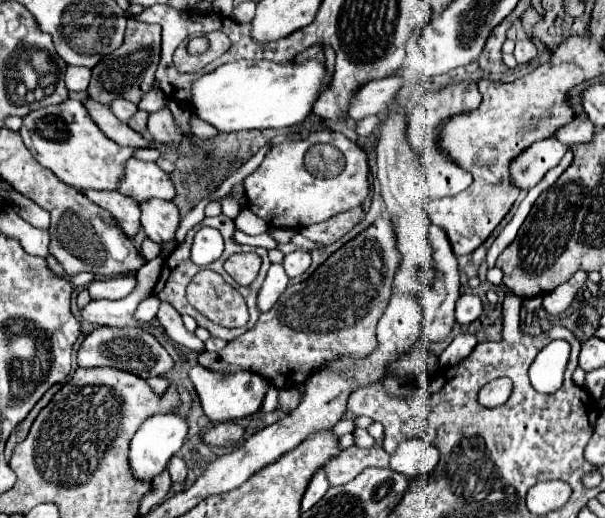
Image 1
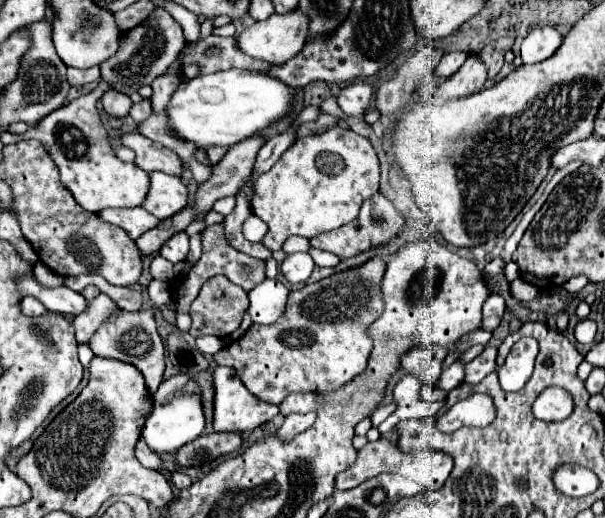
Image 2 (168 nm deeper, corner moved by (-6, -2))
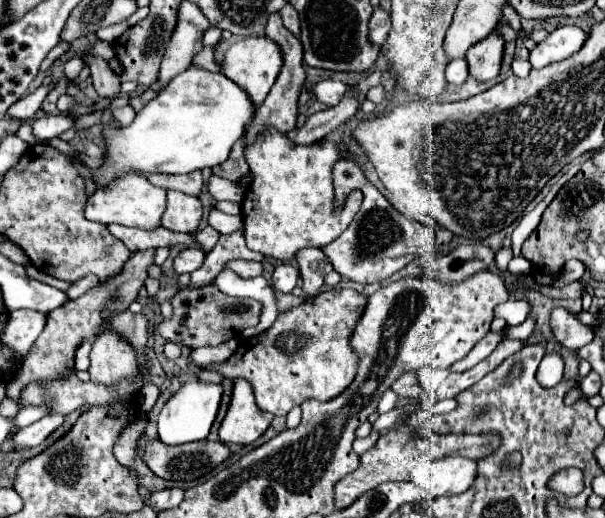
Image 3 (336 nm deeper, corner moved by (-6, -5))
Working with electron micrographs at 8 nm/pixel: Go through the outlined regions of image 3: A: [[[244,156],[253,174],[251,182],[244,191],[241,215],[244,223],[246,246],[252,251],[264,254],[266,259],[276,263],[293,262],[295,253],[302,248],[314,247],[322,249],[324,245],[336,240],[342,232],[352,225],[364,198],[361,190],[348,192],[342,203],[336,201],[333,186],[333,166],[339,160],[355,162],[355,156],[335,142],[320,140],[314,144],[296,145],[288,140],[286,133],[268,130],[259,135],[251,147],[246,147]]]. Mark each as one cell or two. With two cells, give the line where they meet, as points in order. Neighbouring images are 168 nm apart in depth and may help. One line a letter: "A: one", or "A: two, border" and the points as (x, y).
A: one

